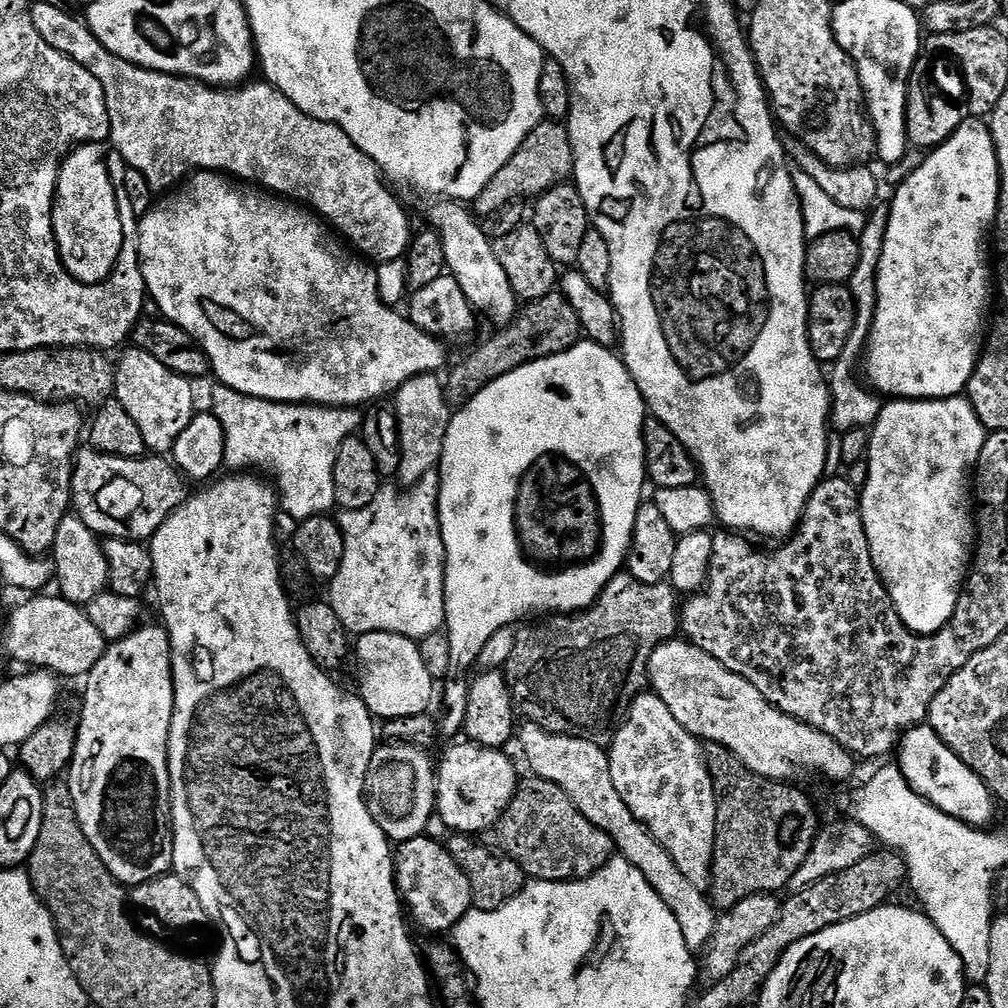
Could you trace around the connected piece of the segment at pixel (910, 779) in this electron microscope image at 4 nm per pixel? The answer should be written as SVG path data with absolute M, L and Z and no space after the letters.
M925 722L908 729L900 738L898 745L898 766L906 778L906 782L924 800L928 800L938 810L958 818L974 828L984 828L992 820L992 815L998 809L997 801L992 792L982 782L982 778L938 734L932 725Z

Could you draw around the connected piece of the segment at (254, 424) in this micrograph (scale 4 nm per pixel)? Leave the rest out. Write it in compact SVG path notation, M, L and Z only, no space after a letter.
M219 382L214 386L210 410L226 434L225 467L244 470L246 466L262 466L276 474L278 478L274 482L281 509L285 509L293 521L309 520L333 511L337 505L334 461L342 442L363 427L363 411L357 407L274 403L246 396Z

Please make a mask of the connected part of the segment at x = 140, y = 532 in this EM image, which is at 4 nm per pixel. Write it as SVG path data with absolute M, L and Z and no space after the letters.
M91 446L81 447L74 457L72 465L72 508L90 530L101 538L113 540L151 541L152 536L178 510L190 495L186 477L171 459L160 454L148 454L138 460L127 460L117 456L108 456L97 452Z

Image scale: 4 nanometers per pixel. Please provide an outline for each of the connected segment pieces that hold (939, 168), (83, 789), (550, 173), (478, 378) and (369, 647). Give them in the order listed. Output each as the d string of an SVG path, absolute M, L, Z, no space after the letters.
M965 118L954 130L954 134L937 148L931 149L928 156L904 181L892 200L892 208L887 209L888 225L884 231L884 245L876 271L876 317L872 320L872 333L868 336L868 347L862 361L863 371L868 371L866 380L877 393L888 398L906 400L947 400L956 398L967 389L968 379L980 361L982 345L986 340L986 321L988 316L988 299L994 296L994 276L990 271L990 256L984 253L984 243L989 243L990 233L996 222L998 198L1000 197L1000 167L996 157L996 147L992 141L991 127L983 119Z
M159 623L146 624L137 626L129 636L111 641L94 670L88 673L76 749L66 773L74 810L86 838L90 838L90 846L98 850L98 858L102 858L112 877L125 886L150 882L172 872L172 799L168 769L168 739L174 714L172 647L167 627Z
M541 119L540 125L518 146L514 158L490 178L486 190L478 194L474 201L474 212L477 217L492 216L495 212L503 210L507 204L515 202L519 196L529 196L535 198L540 196L546 190L554 186L565 183L572 176L572 167L574 166L574 150L570 146L570 134L563 123Z
M558 290L546 294L546 298L527 301L505 328L493 331L493 333L489 340L482 341L469 356L464 356L456 365L454 365L455 363L451 365L452 373L449 374L448 380L446 376L443 381L444 397L448 399L449 405L463 406L473 400L483 388L490 386L490 382L498 382L498 378L518 370L518 366L526 366L530 362L550 358L554 354L562 354L574 345L581 343L582 340L578 314L574 314L574 306L570 306L570 302L566 302L566 298Z
M371 632L355 641L354 660L360 663L358 695L373 717L380 719L381 716L381 721L387 722L422 715L429 711L428 703L432 700L432 676L428 673L428 664L424 661L420 648L421 645L417 641L407 640L404 636L389 632Z

